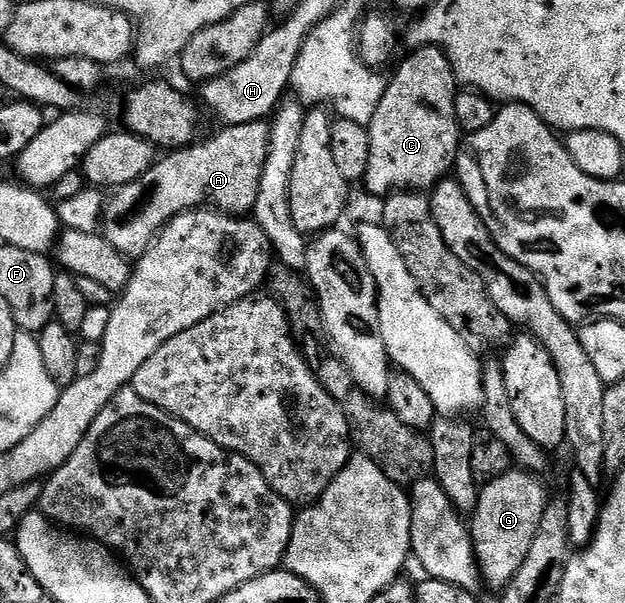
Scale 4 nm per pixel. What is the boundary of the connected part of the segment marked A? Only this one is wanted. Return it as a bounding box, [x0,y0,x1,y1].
[99,121,269,259]

